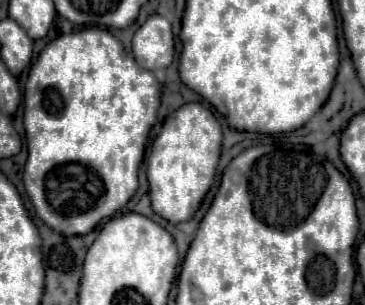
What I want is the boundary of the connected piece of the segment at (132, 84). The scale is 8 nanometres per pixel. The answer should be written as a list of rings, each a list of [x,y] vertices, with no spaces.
[[[86,27],[48,43],[32,65],[24,87],[24,129],[28,141],[24,187],[36,215],[60,235],[86,235],[102,219],[110,219],[122,209],[140,185],[138,169],[158,107],[158,81],[150,71],[142,71],[134,63],[132,55],[112,33]]]

